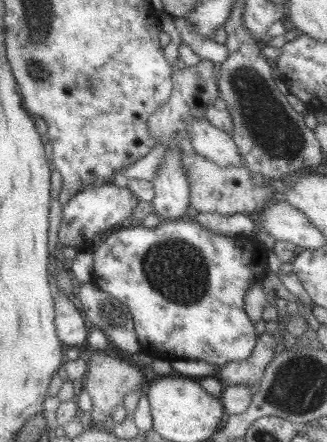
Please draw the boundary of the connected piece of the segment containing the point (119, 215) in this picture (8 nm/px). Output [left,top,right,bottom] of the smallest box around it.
[58,183,138,246]

